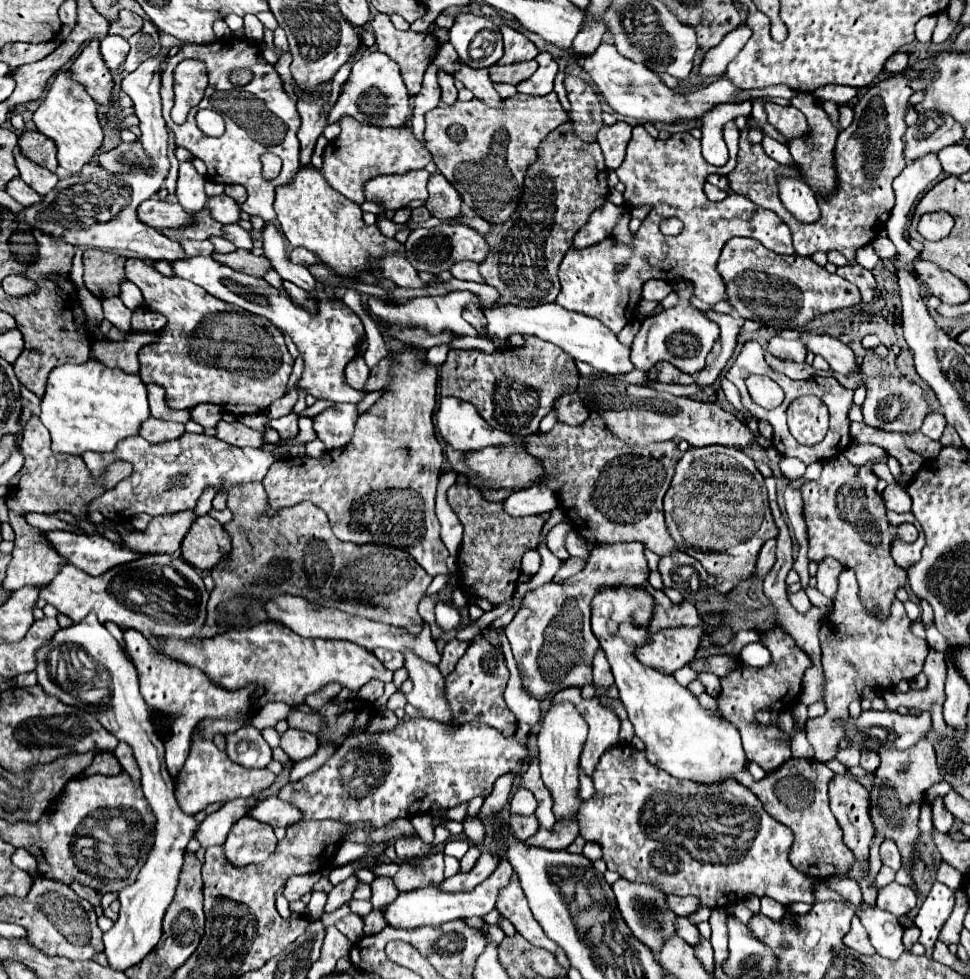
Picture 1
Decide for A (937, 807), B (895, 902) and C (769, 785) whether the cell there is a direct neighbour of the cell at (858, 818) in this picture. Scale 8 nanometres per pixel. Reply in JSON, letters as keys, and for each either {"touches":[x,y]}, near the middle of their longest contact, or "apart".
{"A":"apart","B":"apart","C":{"touches":[837,820]}}

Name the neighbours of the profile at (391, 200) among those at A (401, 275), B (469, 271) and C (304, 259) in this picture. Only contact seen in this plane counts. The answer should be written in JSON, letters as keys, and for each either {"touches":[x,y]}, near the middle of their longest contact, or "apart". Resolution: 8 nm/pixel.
{"A":"apart","B":"apart","C":"apart"}

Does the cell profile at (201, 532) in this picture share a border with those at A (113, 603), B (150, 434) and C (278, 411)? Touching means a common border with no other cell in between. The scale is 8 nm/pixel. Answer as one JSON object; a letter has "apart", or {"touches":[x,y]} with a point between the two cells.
{"A":{"touches":[190,564]},"B":"apart","C":"apart"}

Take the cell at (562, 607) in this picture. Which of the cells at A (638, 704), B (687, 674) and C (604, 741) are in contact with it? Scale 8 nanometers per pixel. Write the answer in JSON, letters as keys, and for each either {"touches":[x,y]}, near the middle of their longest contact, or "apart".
{"A":{"touches":[596,638]},"B":"apart","C":{"touches":[567,687]}}

